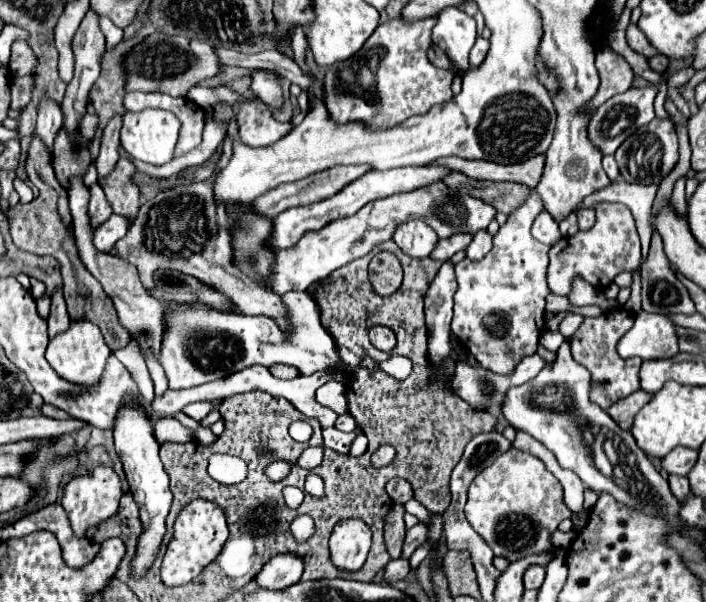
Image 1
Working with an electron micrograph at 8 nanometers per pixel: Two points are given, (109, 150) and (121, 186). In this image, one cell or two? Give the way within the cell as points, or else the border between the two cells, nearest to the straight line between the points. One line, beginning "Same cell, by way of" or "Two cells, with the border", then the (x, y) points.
Two cells, with the border (98, 180), (106, 179), (106, 177), (109, 177), (111, 175), (111, 172), (114, 172), (115, 166), (117, 165), (117, 162), (120, 158)

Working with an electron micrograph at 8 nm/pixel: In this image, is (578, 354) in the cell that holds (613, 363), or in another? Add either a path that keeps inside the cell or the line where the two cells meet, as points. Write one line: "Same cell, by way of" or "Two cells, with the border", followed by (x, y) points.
Same cell, by way of (596, 371)

